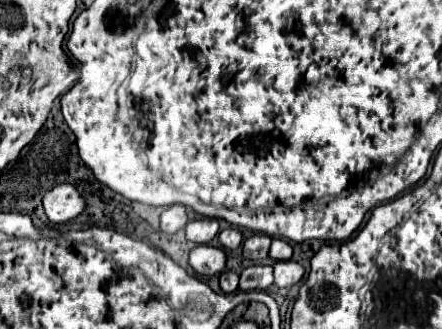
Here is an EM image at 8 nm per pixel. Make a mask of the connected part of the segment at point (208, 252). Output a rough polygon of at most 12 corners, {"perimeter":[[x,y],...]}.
{"perimeter":[[197,245],[189,265],[199,275],[225,269],[225,253],[213,245]]}

